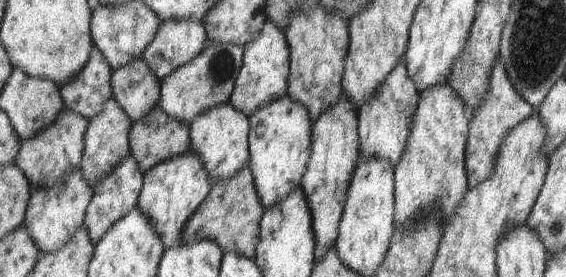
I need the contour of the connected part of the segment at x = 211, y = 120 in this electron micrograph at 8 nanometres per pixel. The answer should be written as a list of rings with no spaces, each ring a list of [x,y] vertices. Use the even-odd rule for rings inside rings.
[[[231,101],[209,108],[197,116],[191,124],[192,150],[199,153],[215,183],[234,176],[251,162],[251,149],[249,148],[251,128],[250,117],[246,112],[239,111]]]

